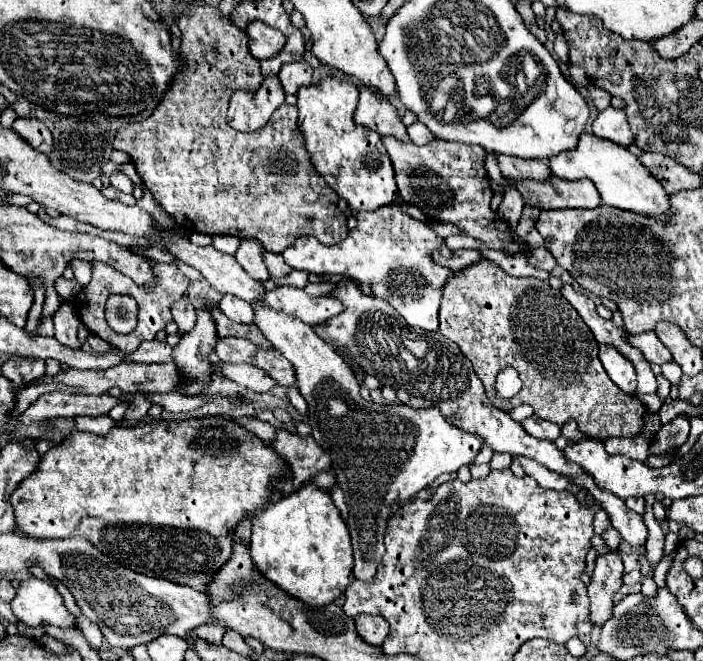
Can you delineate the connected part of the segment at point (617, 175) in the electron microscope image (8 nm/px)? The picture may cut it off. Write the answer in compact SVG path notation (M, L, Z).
M583 133L575 149L549 157L549 169L553 175L561 179L591 179L605 205L627 209L641 215L665 217L669 213L669 195L663 191L659 181L655 181L655 177L639 163L635 155L631 155L623 145L615 145L613 141Z

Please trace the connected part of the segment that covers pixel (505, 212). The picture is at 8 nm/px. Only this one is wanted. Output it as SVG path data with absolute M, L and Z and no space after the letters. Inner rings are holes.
M495 179L495 181L499 181L499 183L505 185L505 195L503 195L503 201L501 201L497 213L499 213L499 215L501 215L501 217L511 225L511 231L515 233L525 203L523 203L521 195L519 195L519 193L517 193L517 191L515 191L515 189L505 181L505 179Z

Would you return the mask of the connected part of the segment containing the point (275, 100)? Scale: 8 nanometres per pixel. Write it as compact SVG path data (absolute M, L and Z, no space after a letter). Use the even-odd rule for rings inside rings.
M267 77L253 93L233 93L227 121L237 131L257 131L263 127L275 109L285 101L285 91L277 77Z

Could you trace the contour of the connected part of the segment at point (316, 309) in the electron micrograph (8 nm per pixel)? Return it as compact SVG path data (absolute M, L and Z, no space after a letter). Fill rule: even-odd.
M281 285L263 295L259 305L283 311L291 317L301 319L307 325L325 323L329 317L335 317L343 311L343 305L331 297L311 297L303 289Z

